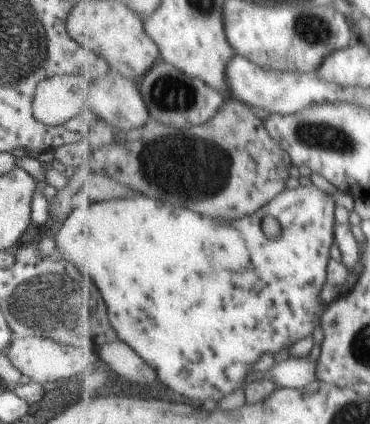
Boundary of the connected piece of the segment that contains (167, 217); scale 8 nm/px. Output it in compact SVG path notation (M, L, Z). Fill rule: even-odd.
M307 184L291 189L285 188L273 201L270 201L257 213L252 213L249 217L241 221L229 221L229 219L205 219L201 213L175 207L165 200L137 193L133 197L107 199L102 202L92 200L81 200L69 212L69 215L60 223L56 232L52 236L55 244L55 255L68 261L84 278L89 274L94 279L100 289L106 304L108 305L108 315L112 326L116 329L121 340L128 343L145 362L154 368L159 379L175 393L189 397L193 401L207 401L207 399L223 399L231 391L244 388L243 381L253 370L253 365L261 353L270 352L272 355L281 349L293 345L297 339L309 335L315 329L315 325L322 324L322 313L327 309L327 304L321 300L321 289L327 283L327 261L329 261L329 251L335 241L333 229L335 229L335 197L327 195L315 185ZM265 217L275 217L281 227L281 234L277 240L271 240L263 231L263 219Z

